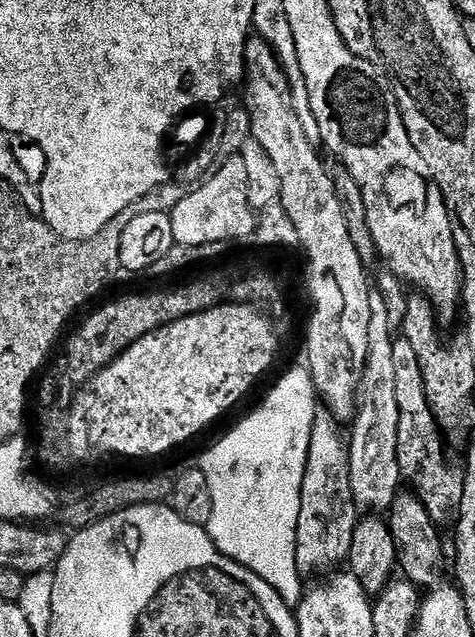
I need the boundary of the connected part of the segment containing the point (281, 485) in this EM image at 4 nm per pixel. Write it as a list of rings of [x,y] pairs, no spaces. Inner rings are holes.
[[[310,368],[291,369],[275,386],[271,389],[271,394],[244,419],[240,425],[235,425],[207,454],[203,457],[201,468],[205,479],[209,479],[209,488],[213,491],[213,519],[209,519],[206,525],[208,535],[211,541],[220,551],[229,559],[233,559],[238,565],[244,565],[249,571],[253,571],[261,579],[265,579],[265,583],[269,583],[269,587],[273,587],[273,591],[277,591],[277,595],[281,595],[281,599],[286,603],[292,611],[298,610],[299,605],[303,602],[303,594],[305,592],[304,578],[297,567],[297,559],[295,552],[297,551],[297,519],[301,519],[301,487],[305,479],[305,467],[309,459],[309,443],[313,435],[313,423],[317,412],[317,394],[315,392],[315,384],[311,378]]]

